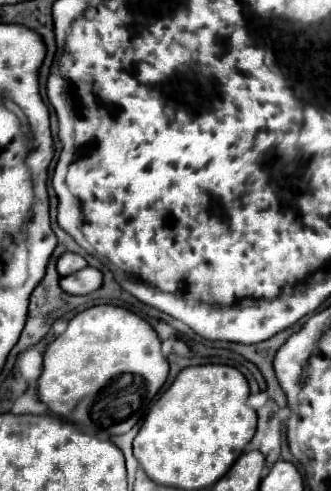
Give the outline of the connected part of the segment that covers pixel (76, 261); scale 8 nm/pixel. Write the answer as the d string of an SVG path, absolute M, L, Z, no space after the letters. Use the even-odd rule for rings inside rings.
M64 253L64 255L60 255L60 259L56 261L56 269L58 269L58 273L60 273L62 277L64 277L64 275L72 275L72 273L84 269L86 265L88 265L86 259L80 257L80 255L76 255L76 253Z

